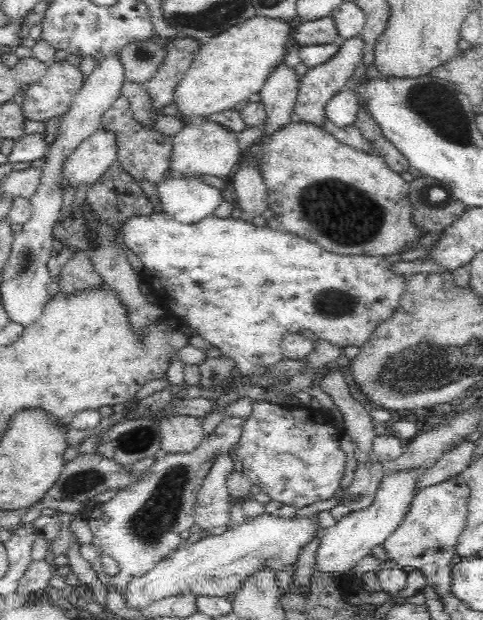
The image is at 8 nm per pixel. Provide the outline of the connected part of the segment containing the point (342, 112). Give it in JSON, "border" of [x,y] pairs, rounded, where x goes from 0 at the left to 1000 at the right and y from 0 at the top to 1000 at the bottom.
{"border":[[[714,142],[677,166],[675,190],[689,205],[718,208],[737,197],[741,179],[739,153],[729,145]]]}

